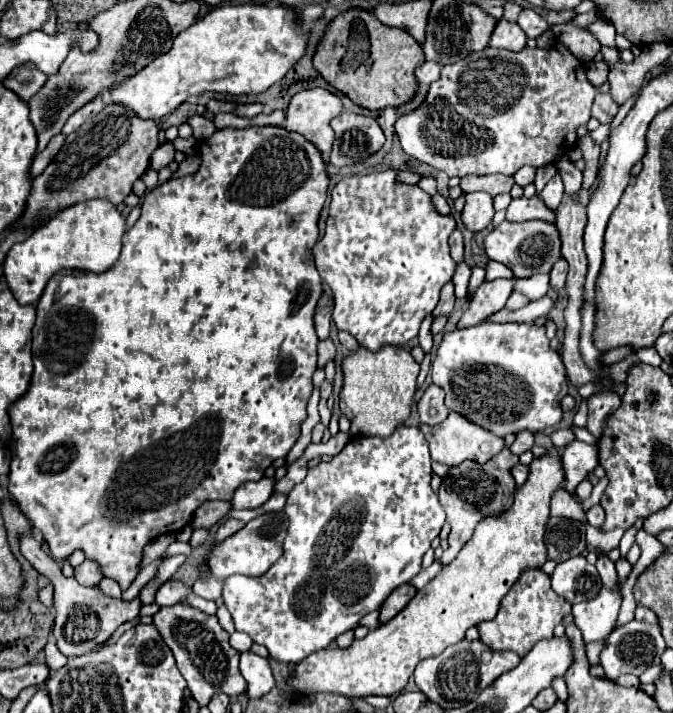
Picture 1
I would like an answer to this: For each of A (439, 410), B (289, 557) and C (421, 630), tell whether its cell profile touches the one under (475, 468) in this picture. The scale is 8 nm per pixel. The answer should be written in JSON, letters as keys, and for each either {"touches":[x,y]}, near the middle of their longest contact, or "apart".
{"A":"apart","B":{"touches":[442,507]},"C":{"touches":[477,525]}}

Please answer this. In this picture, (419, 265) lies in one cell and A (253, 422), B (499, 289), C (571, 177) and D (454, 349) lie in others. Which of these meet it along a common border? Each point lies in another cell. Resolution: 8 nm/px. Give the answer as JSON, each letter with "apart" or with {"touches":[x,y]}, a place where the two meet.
{"A":{"touches":[315,263]},"B":"apart","C":"apart","D":"apart"}

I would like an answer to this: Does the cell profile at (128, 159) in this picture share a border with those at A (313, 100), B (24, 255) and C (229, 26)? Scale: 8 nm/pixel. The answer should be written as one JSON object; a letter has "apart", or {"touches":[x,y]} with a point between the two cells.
{"A":"apart","B":{"touches":[88,200]},"C":{"touches":[131,110]}}

